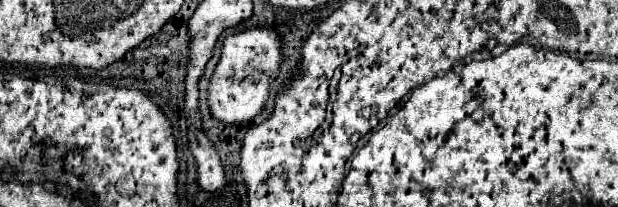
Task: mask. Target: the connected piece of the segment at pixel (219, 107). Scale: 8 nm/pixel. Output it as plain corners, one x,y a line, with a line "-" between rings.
251,27
229,33
223,41
221,59
209,79
209,113
221,123
251,123
267,103
269,85
281,63
281,39
265,27

